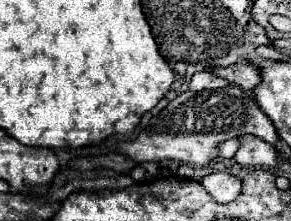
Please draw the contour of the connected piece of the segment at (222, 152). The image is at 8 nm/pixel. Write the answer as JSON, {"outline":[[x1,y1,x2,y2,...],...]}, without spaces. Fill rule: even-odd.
{"outline":[[234,138,234,140,226,140,226,142,220,142,220,144,216,146,218,156,232,160,232,158,234,158,234,152,236,152,236,144,238,144,236,138]]}

